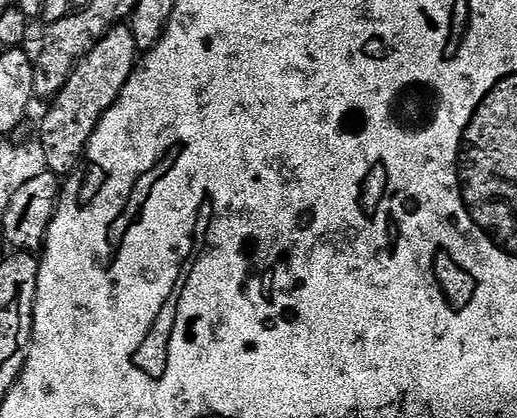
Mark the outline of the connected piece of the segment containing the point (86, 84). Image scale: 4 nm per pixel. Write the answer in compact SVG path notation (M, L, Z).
M118 26L112 28L83 59L78 60L63 90L52 97L53 109L41 120L39 141L46 150L48 171L59 178L76 173L73 171L86 155L91 134L95 134L103 114L111 110L123 86L127 86L127 78L131 78L138 59L139 51L131 28Z

